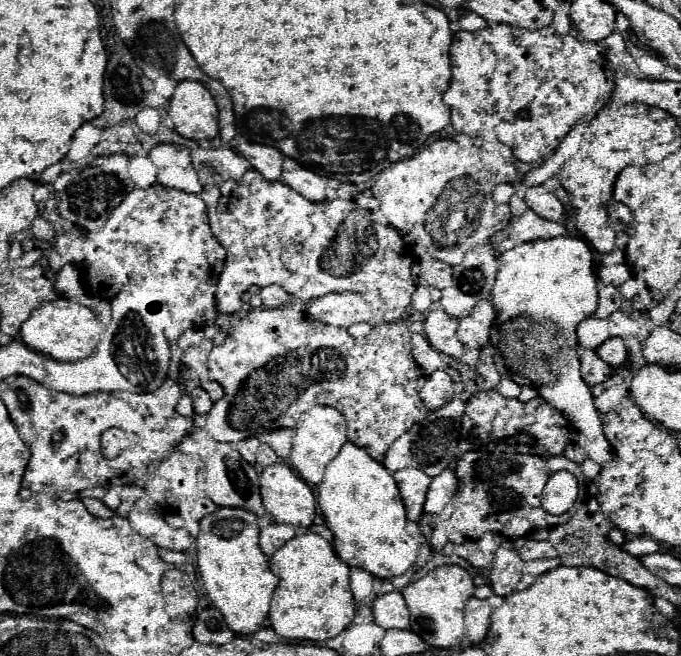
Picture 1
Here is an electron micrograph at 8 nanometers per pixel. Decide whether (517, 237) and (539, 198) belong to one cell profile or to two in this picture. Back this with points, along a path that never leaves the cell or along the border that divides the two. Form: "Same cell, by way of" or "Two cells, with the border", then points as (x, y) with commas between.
Two cells, with the border (528, 210), (534, 211), (537, 215), (539, 215), (539, 217), (547, 218), (549, 221), (563, 223)

